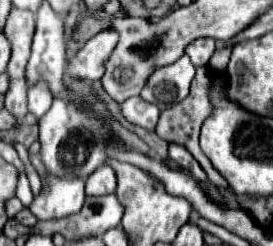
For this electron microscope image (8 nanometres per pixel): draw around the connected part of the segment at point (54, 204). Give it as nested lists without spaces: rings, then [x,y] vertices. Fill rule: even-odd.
[[[29,153],[29,161],[41,177],[41,191],[31,203],[31,211],[37,219],[45,221],[77,213],[85,197],[85,179],[61,179],[61,175],[49,175],[39,153]]]

